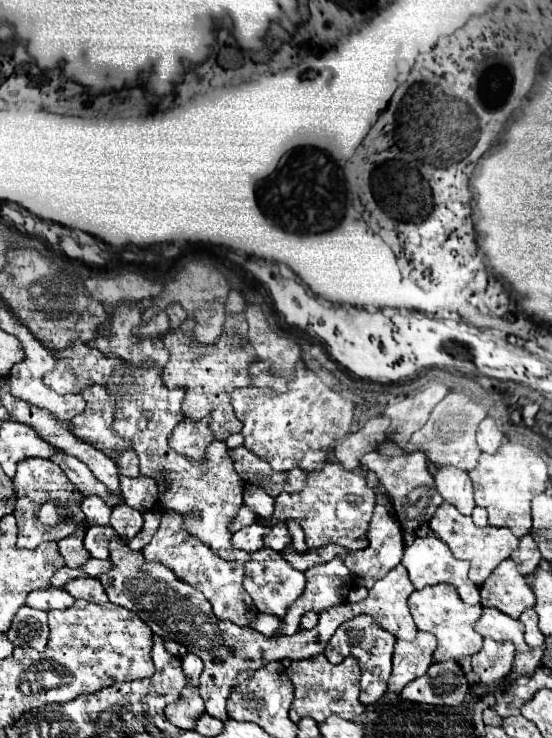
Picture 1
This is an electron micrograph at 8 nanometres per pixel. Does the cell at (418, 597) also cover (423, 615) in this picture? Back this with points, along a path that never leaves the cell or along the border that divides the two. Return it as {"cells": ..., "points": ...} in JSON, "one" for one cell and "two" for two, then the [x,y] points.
{"cells":"one","points":[[427,605]]}

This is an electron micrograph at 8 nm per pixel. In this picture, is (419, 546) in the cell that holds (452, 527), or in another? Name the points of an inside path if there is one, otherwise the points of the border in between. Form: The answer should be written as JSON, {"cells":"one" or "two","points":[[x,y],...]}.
{"cells":"two","points":[[434,534],[446,543],[456,559],[466,560],[471,563],[469,578],[472,580],[472,583],[479,586]]}

